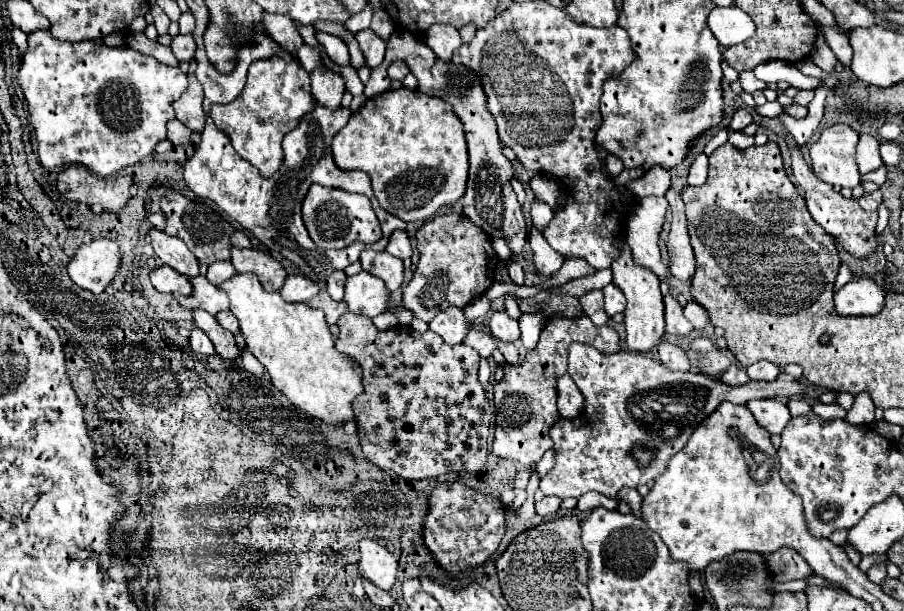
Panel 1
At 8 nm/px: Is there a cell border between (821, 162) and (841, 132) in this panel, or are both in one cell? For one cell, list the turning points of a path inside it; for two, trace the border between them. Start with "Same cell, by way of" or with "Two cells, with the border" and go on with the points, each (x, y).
Same cell, by way of (826, 146)

